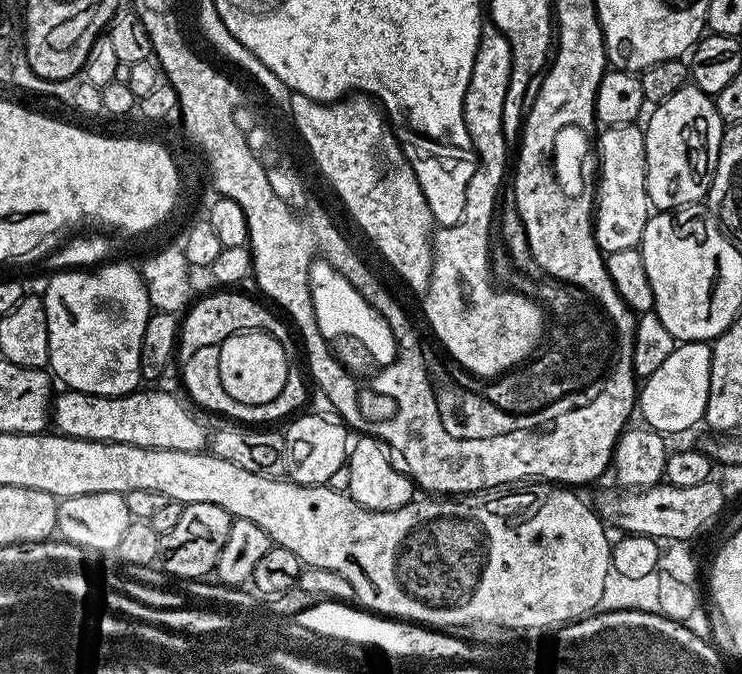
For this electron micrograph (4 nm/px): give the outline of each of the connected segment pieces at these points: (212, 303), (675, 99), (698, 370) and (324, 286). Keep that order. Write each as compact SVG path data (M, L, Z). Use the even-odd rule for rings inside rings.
M216 290L213 296L197 299L183 313L182 323L178 328L178 352L181 357L188 356L201 346L218 346L226 338L239 332L279 333L280 320L268 308L263 308L256 300L243 296L240 290ZM196 304L196 305L195 305Z
M687 87L667 93L643 125L646 194L649 205L662 212L696 206L707 197L726 127L718 118L715 99L701 88Z
M690 340L677 343L670 358L654 370L639 385L638 412L644 415L643 423L661 434L684 432L698 425L704 419L706 402L710 394L710 366L712 365L711 343L703 340Z
M316 258L309 268L308 286L318 332L323 338L333 340L344 336L356 340L380 368L396 362L397 343L389 322L363 298L361 292L339 269L333 267L327 259Z

